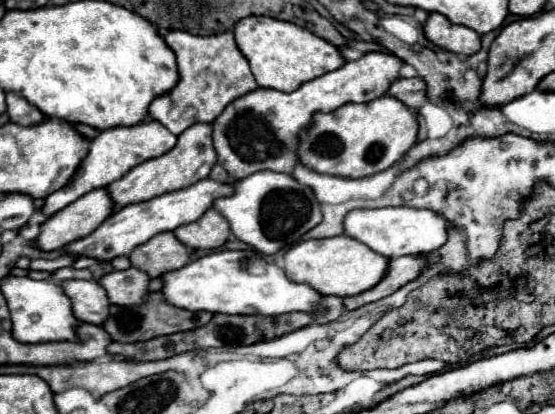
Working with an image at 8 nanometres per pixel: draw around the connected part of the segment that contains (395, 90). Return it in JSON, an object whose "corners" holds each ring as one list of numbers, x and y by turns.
{"corners":[[400,78,390,86,388,94,398,98,400,102,404,102,410,108,420,108,428,102,426,82,422,78]]}

